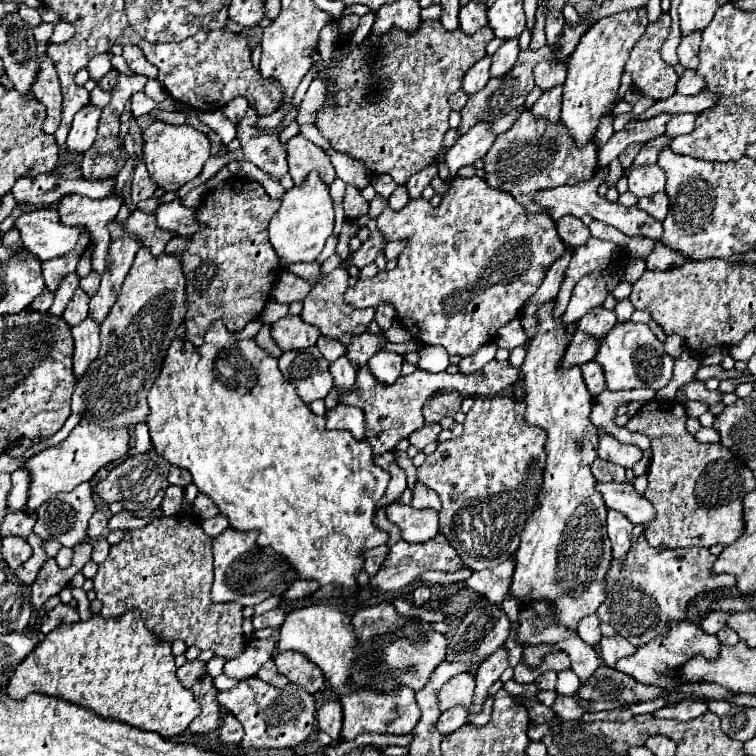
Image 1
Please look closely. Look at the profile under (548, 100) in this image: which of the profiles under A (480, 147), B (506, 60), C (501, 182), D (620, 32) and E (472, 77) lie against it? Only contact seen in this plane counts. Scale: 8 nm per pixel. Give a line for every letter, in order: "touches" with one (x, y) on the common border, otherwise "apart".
A: apart
B: apart
C: touches (543, 117)
D: touches (561, 103)
E: apart

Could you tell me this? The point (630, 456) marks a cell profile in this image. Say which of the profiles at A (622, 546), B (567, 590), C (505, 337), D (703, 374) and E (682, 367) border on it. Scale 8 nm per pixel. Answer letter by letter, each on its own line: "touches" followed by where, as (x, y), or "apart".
A: apart
B: touches (597, 445)
C: apart
D: apart
E: apart

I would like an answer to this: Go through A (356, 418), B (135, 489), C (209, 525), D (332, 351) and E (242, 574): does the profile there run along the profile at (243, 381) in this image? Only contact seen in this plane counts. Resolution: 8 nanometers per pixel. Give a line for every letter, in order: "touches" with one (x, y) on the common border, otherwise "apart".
A: touches (342, 430)
B: touches (161, 455)
C: touches (226, 518)
D: apart
E: touches (268, 546)

